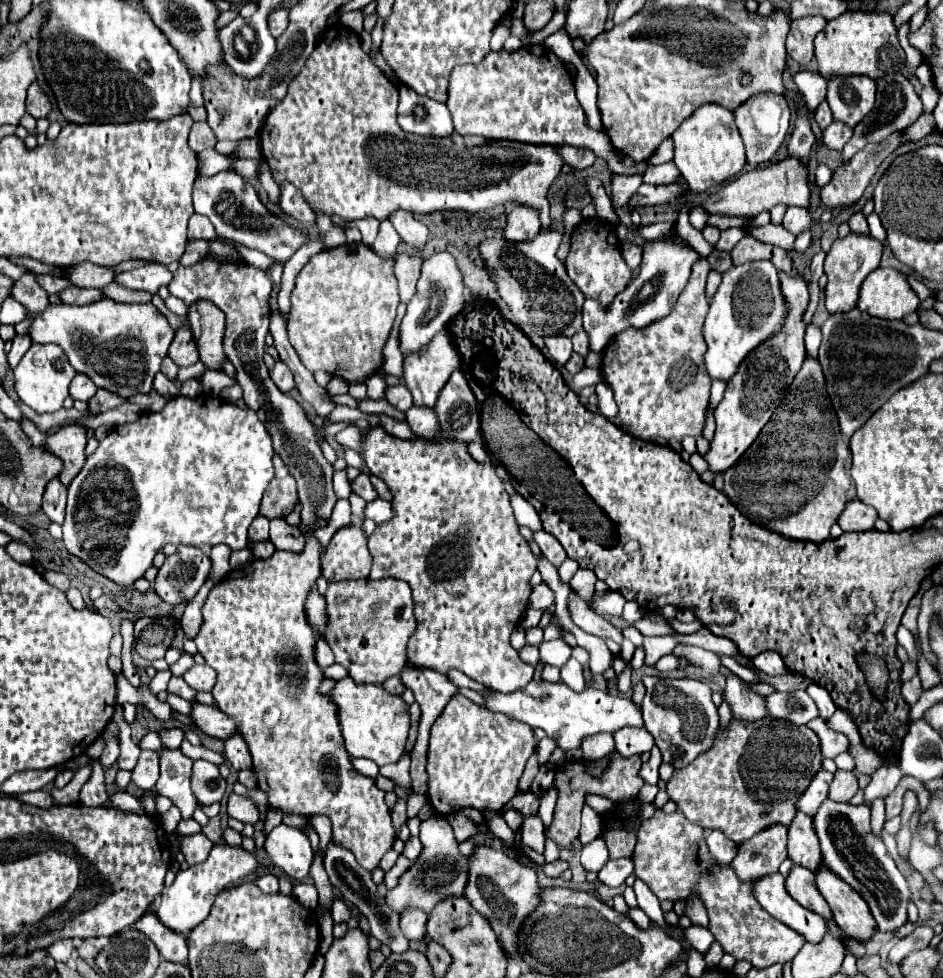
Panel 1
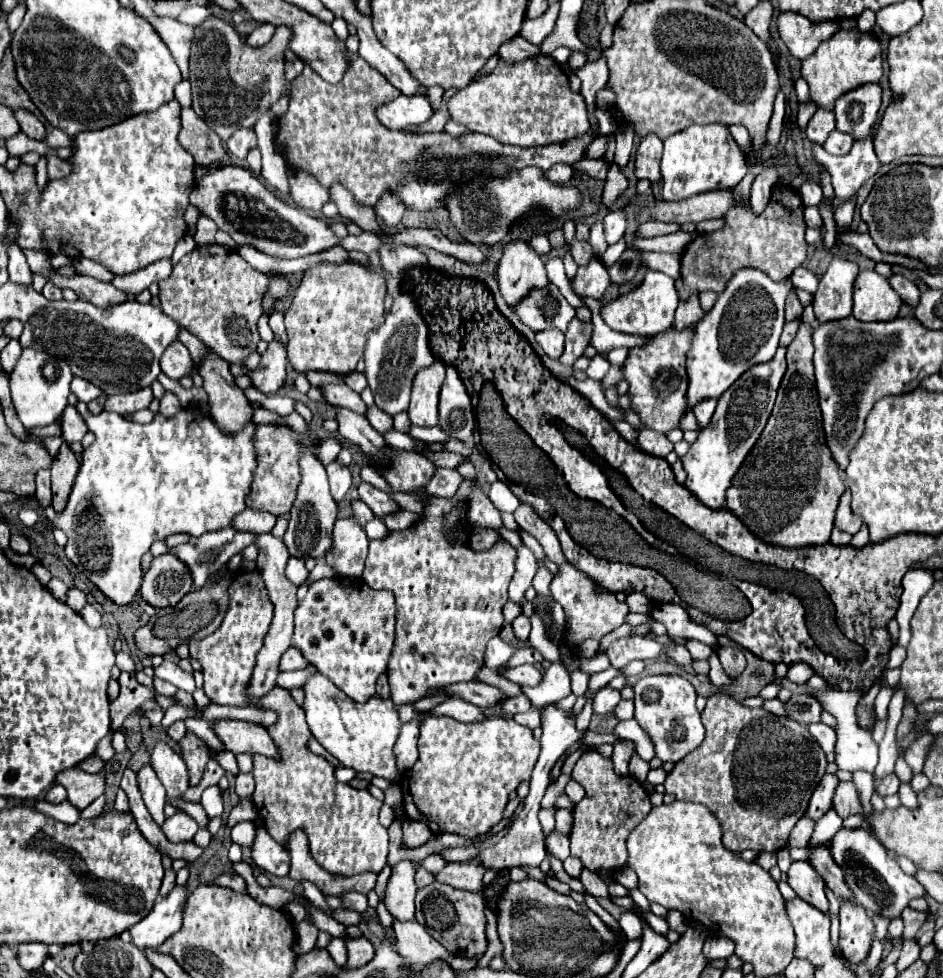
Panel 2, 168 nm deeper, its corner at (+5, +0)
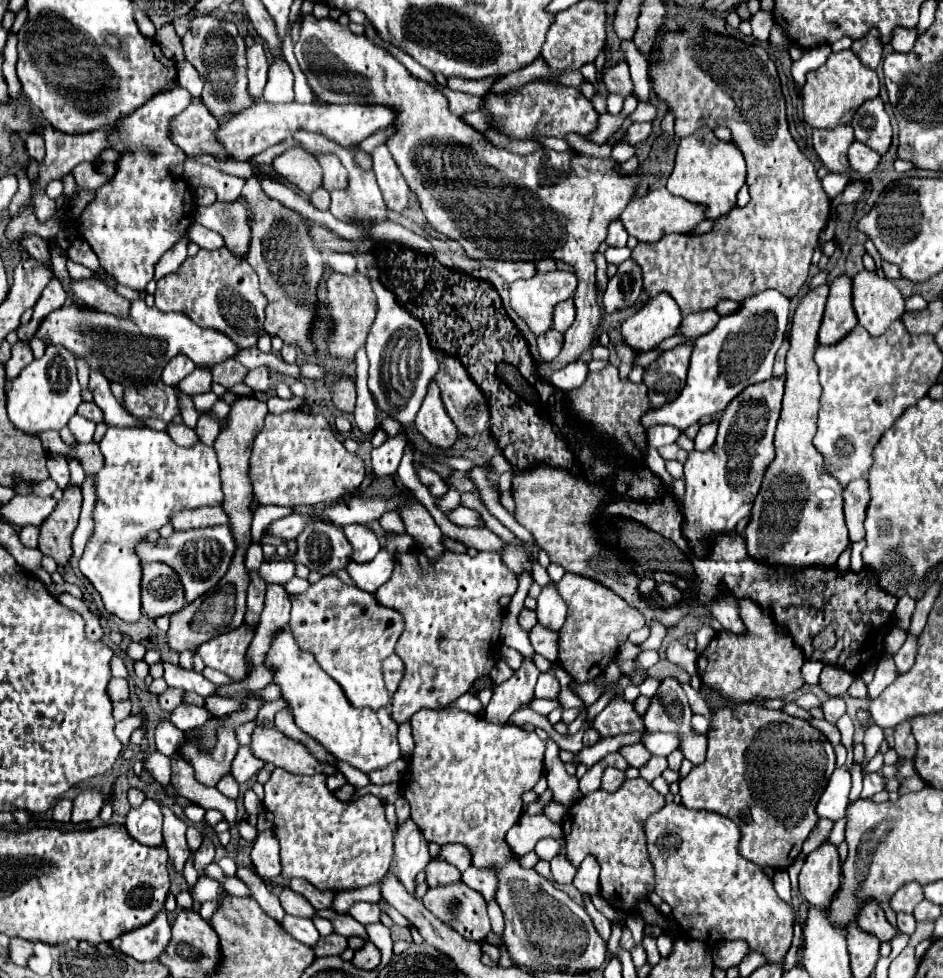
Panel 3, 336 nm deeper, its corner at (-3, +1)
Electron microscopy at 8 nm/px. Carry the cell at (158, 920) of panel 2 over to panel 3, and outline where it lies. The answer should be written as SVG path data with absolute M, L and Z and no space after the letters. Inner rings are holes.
M160 911L152 923L124 933L120 951L138 959L138 961L154 961L164 951L172 937L172 925L168 921L168 911Z

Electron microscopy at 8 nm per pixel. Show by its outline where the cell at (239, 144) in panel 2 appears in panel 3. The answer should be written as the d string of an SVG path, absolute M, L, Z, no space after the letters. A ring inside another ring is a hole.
M256 101L252 107L244 109L242 113L234 115L228 123L220 125L218 137L222 145L226 147L228 153L232 153L236 159L246 161L252 155L258 155L266 151L268 147L288 139L298 127L322 133L342 147L350 147L354 143L364 141L378 129L390 127L398 117L398 111L392 105L326 105L326 107L316 107L316 105L300 105L300 103L290 103L290 105L268 105L264 101Z

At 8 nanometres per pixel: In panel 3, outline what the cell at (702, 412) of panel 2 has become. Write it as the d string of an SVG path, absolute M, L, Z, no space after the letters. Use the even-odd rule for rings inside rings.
M710 421L710 423L706 423L706 425L700 427L700 431L698 431L696 439L694 439L698 451L700 449L704 451L704 449L708 449L714 443L714 439L716 439L716 427L718 427L718 421Z

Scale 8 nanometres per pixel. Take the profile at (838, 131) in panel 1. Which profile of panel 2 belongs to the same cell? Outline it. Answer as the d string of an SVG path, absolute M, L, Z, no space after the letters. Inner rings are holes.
M836 130L836 132L832 132L832 136L828 136L828 140L824 142L824 150L826 150L828 154L832 154L832 156L844 156L844 154L850 152L852 144L854 144L854 138L852 138L852 136Z

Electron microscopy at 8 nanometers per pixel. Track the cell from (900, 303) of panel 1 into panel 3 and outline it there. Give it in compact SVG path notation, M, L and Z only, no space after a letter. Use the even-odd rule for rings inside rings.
M860 271L852 277L852 305L858 323L874 337L904 315L904 297L898 287L876 271Z

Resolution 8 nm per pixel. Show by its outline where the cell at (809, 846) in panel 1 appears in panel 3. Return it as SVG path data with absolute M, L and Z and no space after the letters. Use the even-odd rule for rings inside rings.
M868 899L868 903L862 903L856 915L856 923L864 931L876 935L880 941L890 941L896 935L896 929L888 923L884 909L878 903L874 903L874 899Z

